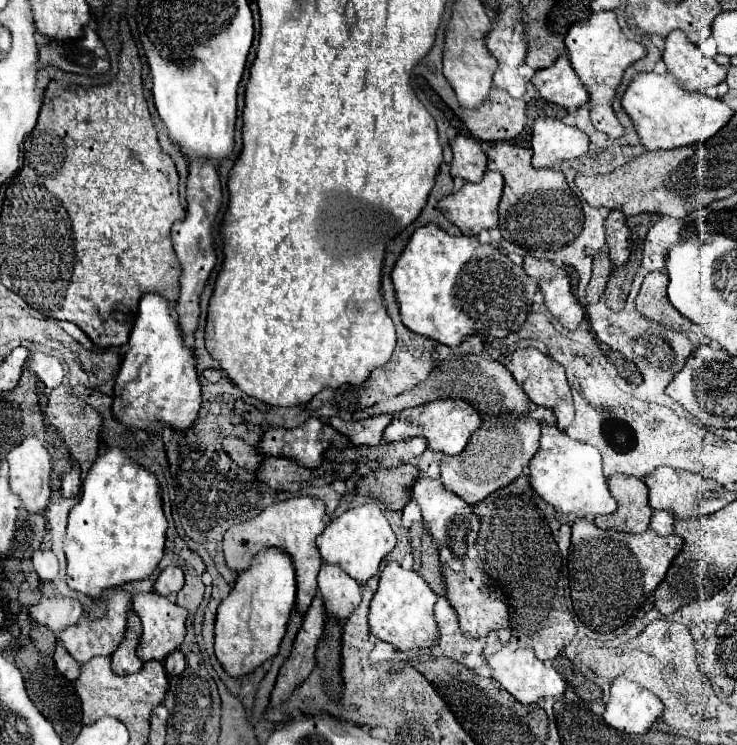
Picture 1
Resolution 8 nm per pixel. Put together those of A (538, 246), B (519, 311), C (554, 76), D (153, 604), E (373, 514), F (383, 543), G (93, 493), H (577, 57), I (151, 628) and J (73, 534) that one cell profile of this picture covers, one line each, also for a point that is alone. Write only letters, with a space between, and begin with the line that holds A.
A
B
C
D I
E F
G J
H

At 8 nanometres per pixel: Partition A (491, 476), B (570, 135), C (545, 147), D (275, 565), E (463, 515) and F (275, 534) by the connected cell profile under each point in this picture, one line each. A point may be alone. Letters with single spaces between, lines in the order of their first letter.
A
B C
D
E
F

